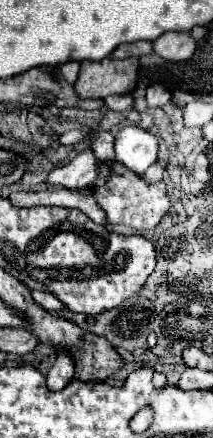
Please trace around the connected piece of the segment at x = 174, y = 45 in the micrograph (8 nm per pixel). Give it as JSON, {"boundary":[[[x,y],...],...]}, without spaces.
{"boundary":[[[167,32],[153,42],[153,48],[155,54],[159,54],[161,58],[181,62],[193,56],[197,48],[197,40],[189,32]]]}

